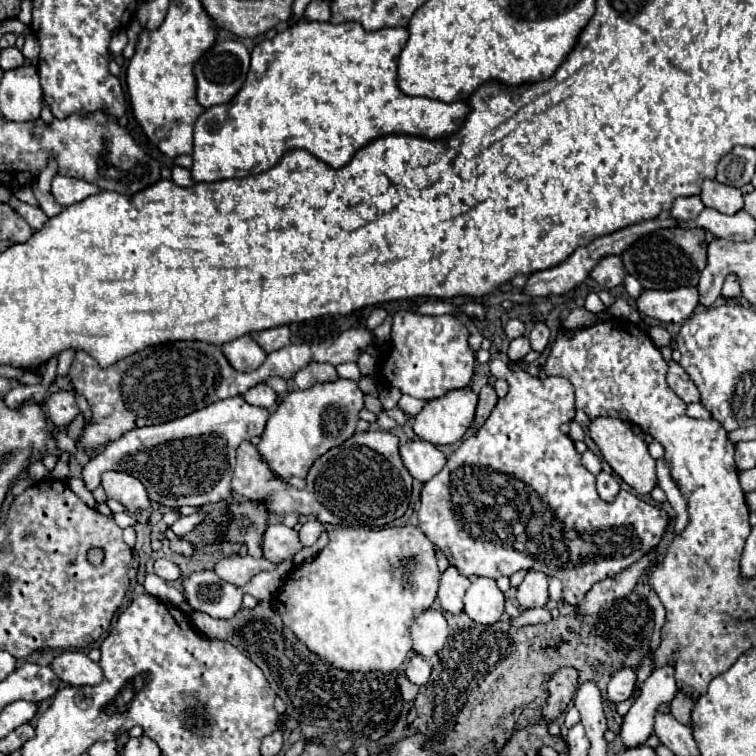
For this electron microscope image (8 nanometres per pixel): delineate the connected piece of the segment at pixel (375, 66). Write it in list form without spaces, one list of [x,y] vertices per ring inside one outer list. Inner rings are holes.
[[[301,21],[273,39],[265,39],[251,51],[251,69],[241,91],[227,105],[209,107],[195,123],[193,179],[221,181],[227,177],[249,177],[271,169],[283,153],[305,149],[327,165],[339,169],[351,161],[355,151],[383,135],[415,135],[441,139],[453,135],[469,113],[467,99],[443,103],[427,97],[409,97],[397,85],[397,59],[409,39],[405,27],[365,31],[357,21],[341,25]]]

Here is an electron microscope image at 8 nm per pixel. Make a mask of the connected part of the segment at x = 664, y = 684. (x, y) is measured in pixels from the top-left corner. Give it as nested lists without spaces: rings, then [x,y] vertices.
[[[665,665],[661,669],[655,669],[643,683],[641,695],[629,709],[629,713],[623,717],[621,725],[621,741],[627,749],[643,745],[649,735],[653,733],[653,717],[655,713],[673,701],[677,693],[675,677],[673,677],[673,665]]]

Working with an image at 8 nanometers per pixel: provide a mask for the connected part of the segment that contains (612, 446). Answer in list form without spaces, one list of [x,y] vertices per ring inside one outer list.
[[[591,417],[589,423],[589,435],[595,441],[595,445],[599,447],[603,459],[611,465],[611,469],[627,483],[631,485],[639,495],[647,495],[651,493],[651,489],[657,485],[657,473],[655,473],[655,459],[649,455],[647,445],[643,443],[643,439],[639,439],[631,425],[627,421],[621,419],[613,419],[613,417]]]

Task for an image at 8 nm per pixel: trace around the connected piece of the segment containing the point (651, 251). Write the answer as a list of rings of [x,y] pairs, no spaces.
[[[669,227],[657,229],[651,235],[637,239],[625,253],[621,253],[627,273],[635,275],[645,289],[677,289],[697,287],[699,275],[707,263],[707,241],[703,229]]]

